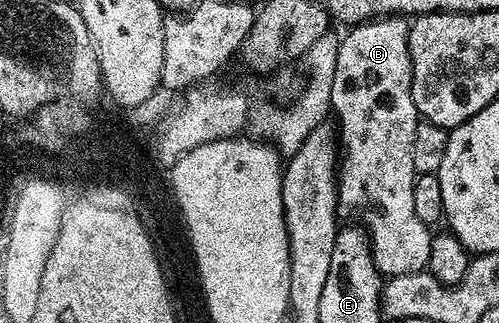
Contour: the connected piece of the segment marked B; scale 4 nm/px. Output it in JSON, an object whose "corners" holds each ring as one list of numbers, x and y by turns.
{"corners":[[377,17,366,23,355,24,351,28,352,31,348,36,340,39,340,48,338,49,338,65,334,69,334,85,332,86,332,103,340,103,340,107,352,107,352,111,344,111,344,115,352,115,352,127,368,127,368,123,356,123,356,119,364,119,364,115,368,115,368,111,364,111,364,99,372,99,372,103,376,103,376,107,380,107,380,103,384,103,384,107,388,107,388,163,380,163,380,159,368,159,368,163,346,163,342,159,338,163,338,178,336,180,336,209,341,216,344,215,350,219,348,221,356,221,352,219,361,219,363,226,366,228,371,238,371,248,373,260,381,276,391,277,394,275,405,275,406,273,414,273,427,268,428,258,430,257,431,241,433,232,430,230,429,224,423,223,418,218,418,213,414,213,414,185,412,180,416,178,417,173,414,167,414,135,415,130,421,121,420,114,416,112,414,105,414,97,412,96,412,62,410,61,410,49,408,48,408,28,409,20,404,17]]}

